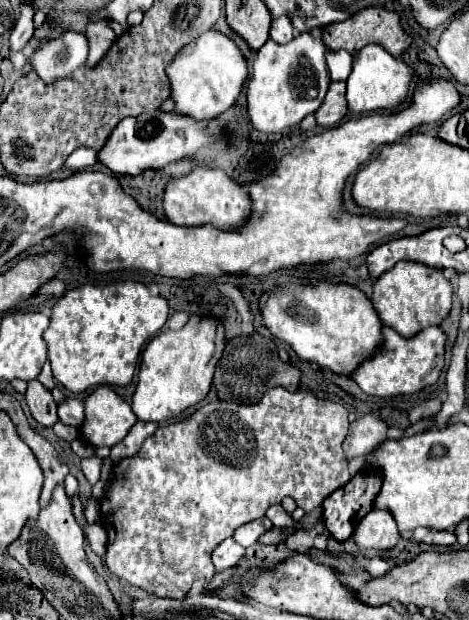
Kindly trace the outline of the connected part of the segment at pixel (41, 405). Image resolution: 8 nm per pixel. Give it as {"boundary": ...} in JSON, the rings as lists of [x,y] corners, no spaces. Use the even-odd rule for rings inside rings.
{"boundary":[[[36,379],[32,383],[28,383],[28,391],[26,391],[26,403],[30,407],[30,413],[32,417],[44,425],[44,427],[52,427],[56,421],[58,421],[58,415],[56,415],[56,403],[50,395],[50,391],[38,383]]]}

